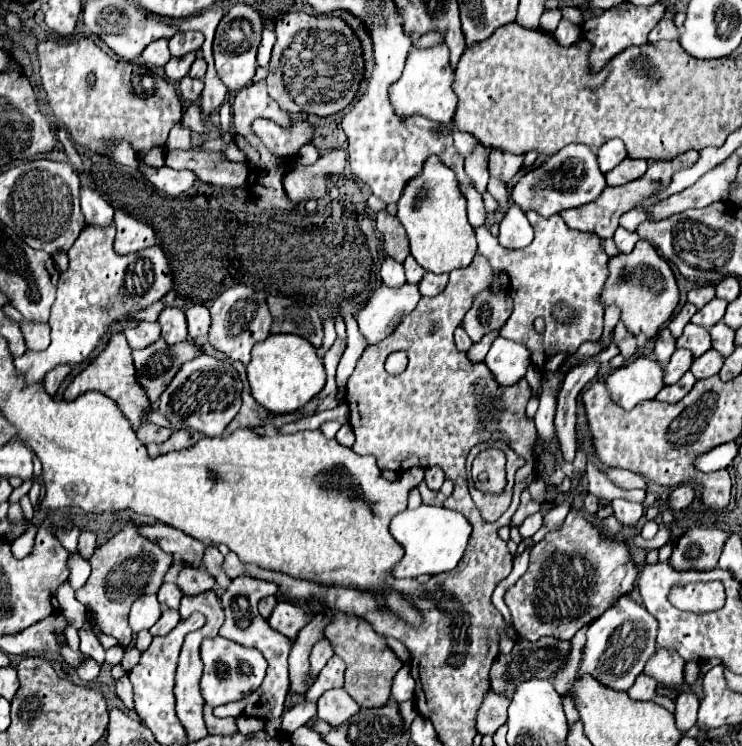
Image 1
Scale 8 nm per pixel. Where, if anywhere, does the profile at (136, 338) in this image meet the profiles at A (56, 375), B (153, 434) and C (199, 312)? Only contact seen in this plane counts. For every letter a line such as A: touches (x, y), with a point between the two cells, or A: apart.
A: apart
B: apart
C: apart

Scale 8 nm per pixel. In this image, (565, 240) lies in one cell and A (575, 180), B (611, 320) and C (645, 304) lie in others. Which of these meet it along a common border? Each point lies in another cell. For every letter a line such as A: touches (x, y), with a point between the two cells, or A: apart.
A: touches (541, 215)
B: touches (603, 323)
C: touches (603, 284)

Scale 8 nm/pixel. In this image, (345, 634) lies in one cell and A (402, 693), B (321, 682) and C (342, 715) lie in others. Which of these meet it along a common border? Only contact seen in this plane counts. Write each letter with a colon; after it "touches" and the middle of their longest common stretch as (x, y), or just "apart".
A: touches (394, 677)
B: touches (345, 667)
C: touches (351, 697)

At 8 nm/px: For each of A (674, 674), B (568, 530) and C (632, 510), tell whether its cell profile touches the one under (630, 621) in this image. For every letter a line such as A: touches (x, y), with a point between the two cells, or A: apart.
A: touches (648, 659)
B: touches (609, 606)
C: apart

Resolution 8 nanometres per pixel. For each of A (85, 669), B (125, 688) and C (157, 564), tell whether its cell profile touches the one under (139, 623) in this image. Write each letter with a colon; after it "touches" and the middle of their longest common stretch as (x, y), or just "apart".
A: apart
B: apart
C: touches (130, 609)

